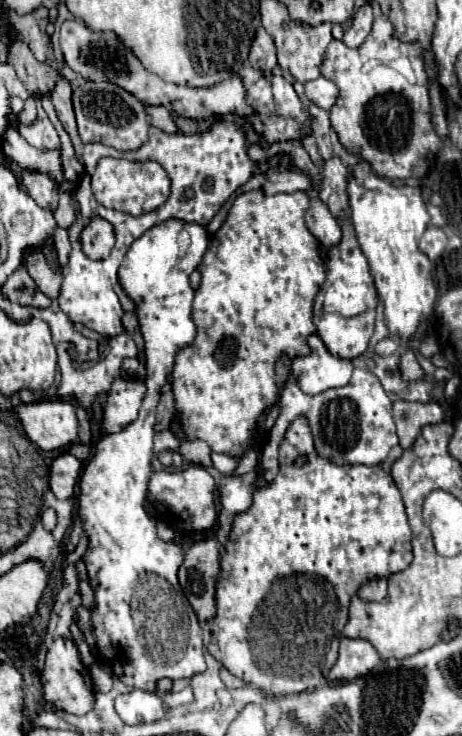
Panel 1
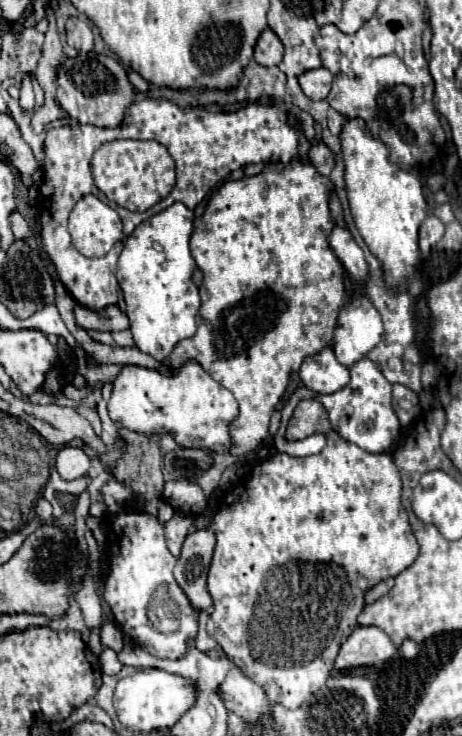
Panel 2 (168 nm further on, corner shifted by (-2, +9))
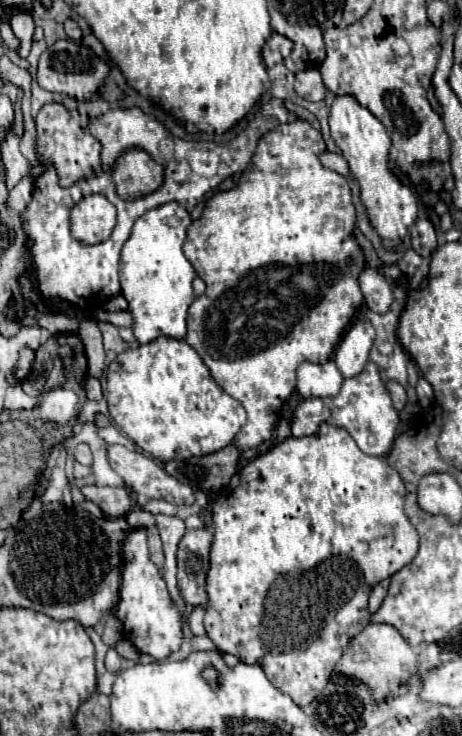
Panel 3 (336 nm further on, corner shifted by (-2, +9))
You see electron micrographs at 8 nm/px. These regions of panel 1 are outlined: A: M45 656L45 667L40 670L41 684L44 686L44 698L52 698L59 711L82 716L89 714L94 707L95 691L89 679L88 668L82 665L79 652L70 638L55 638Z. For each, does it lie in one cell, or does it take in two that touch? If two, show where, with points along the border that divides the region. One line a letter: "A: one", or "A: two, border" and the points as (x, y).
A: one

